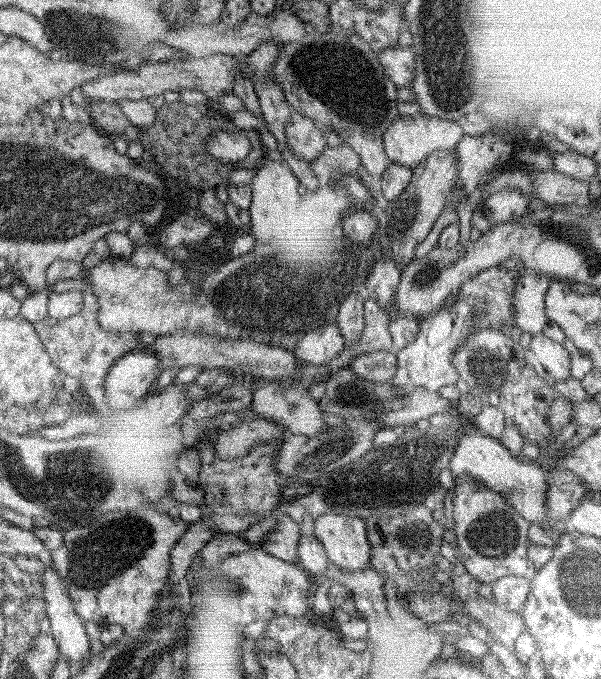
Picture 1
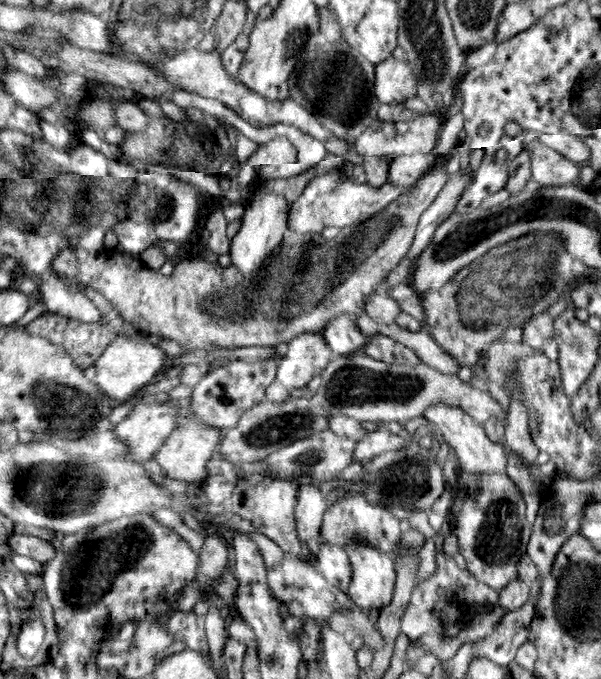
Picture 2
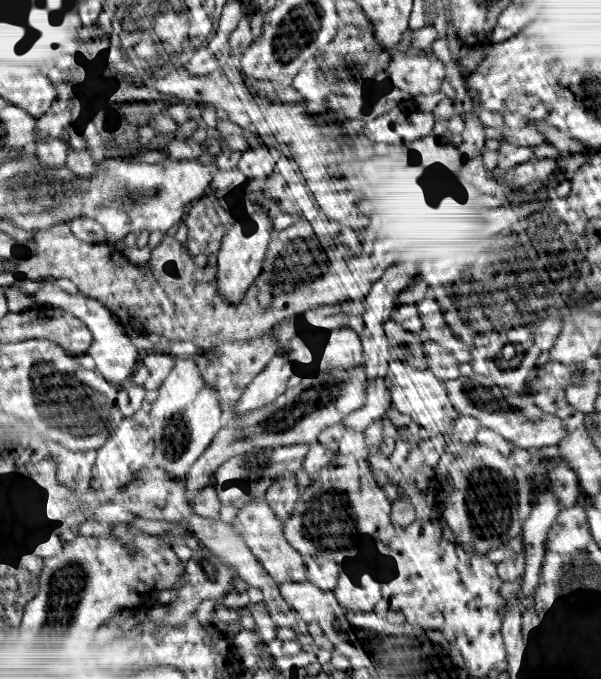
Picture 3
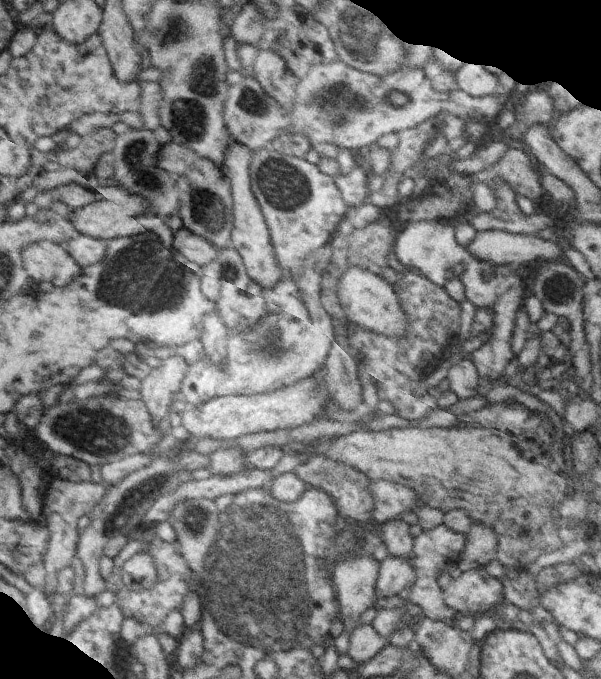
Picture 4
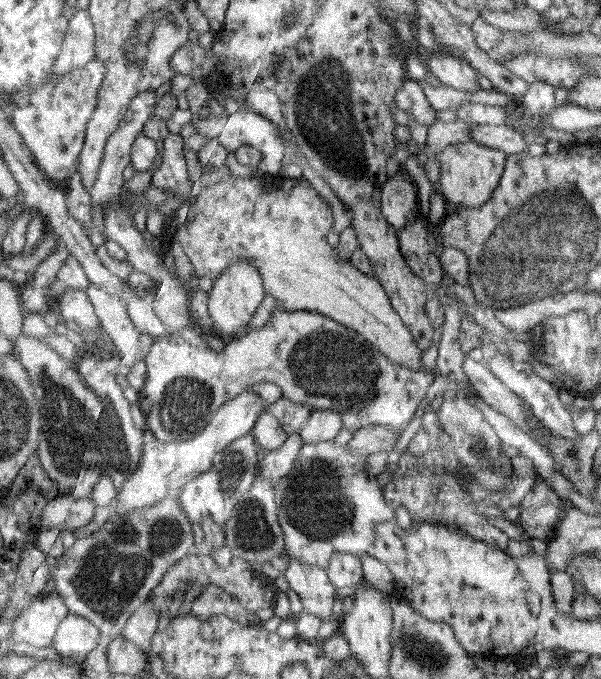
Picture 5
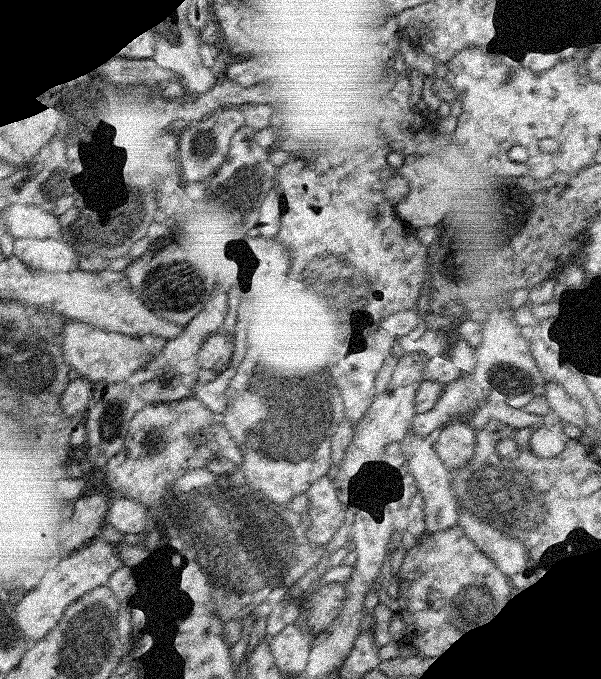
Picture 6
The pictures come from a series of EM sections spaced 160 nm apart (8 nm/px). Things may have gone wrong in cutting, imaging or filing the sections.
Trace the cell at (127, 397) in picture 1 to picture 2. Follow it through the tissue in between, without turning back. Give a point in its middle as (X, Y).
(127, 364)

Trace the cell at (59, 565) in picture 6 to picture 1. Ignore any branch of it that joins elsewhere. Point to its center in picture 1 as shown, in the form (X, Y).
(342, 533)

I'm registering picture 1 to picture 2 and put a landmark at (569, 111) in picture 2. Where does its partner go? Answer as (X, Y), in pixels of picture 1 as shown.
(587, 117)

